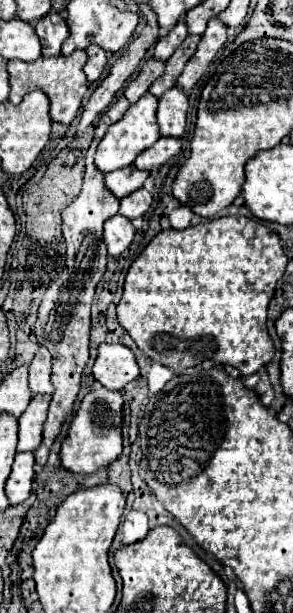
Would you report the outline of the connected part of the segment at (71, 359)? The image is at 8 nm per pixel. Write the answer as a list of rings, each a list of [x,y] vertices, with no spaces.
[[[120,97],[102,115],[102,119],[96,127],[96,135],[86,153],[86,173],[84,173],[82,191],[62,211],[62,235],[66,241],[66,263],[62,267],[62,273],[52,281],[52,285],[44,293],[40,309],[38,309],[36,339],[40,345],[50,349],[50,353],[52,353],[52,385],[56,389],[52,395],[52,401],[50,401],[48,419],[44,423],[44,439],[42,439],[40,447],[34,451],[36,463],[42,467],[46,465],[50,447],[52,447],[54,439],[58,437],[66,417],[72,413],[72,405],[80,393],[80,377],[88,363],[90,305],[92,305],[94,289],[96,289],[98,281],[102,279],[102,275],[106,271],[106,263],[108,263],[106,245],[102,241],[102,225],[106,219],[110,219],[118,213],[118,199],[112,197],[112,193],[104,189],[104,185],[102,185],[104,175],[98,173],[98,169],[94,165],[94,151],[96,151],[96,145],[100,143],[100,139],[106,135],[108,127],[112,123],[116,123],[118,119],[122,119],[122,115],[126,113],[128,107],[130,107],[130,103],[124,97]]]

